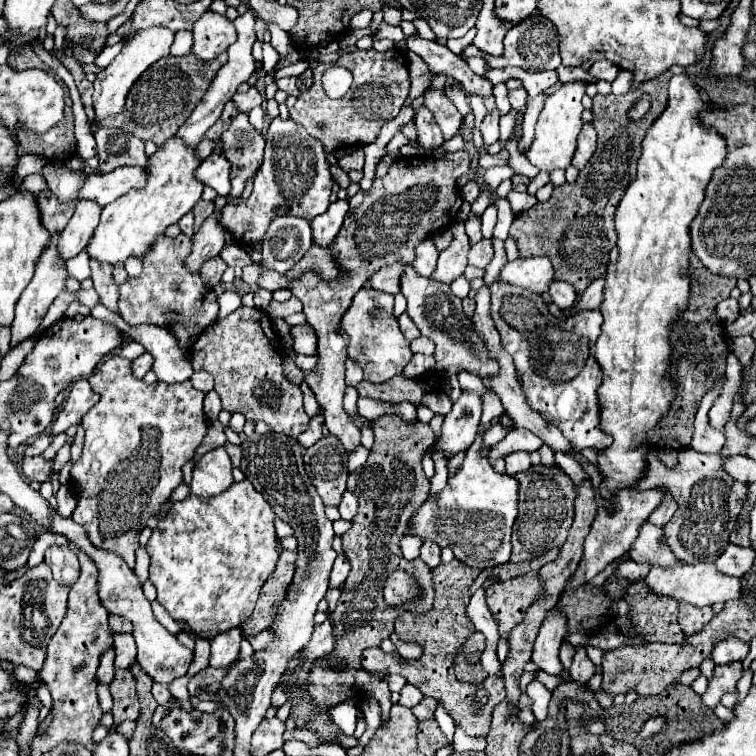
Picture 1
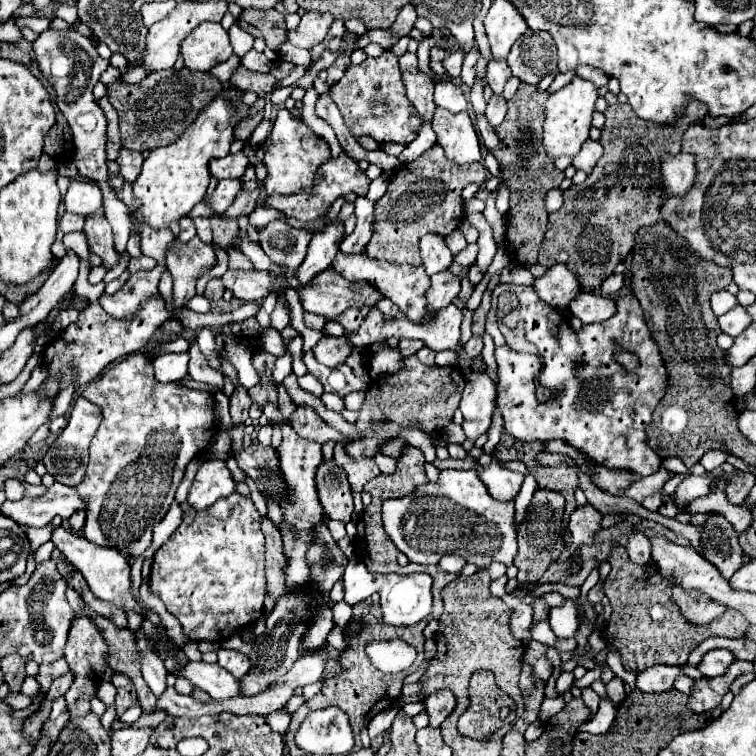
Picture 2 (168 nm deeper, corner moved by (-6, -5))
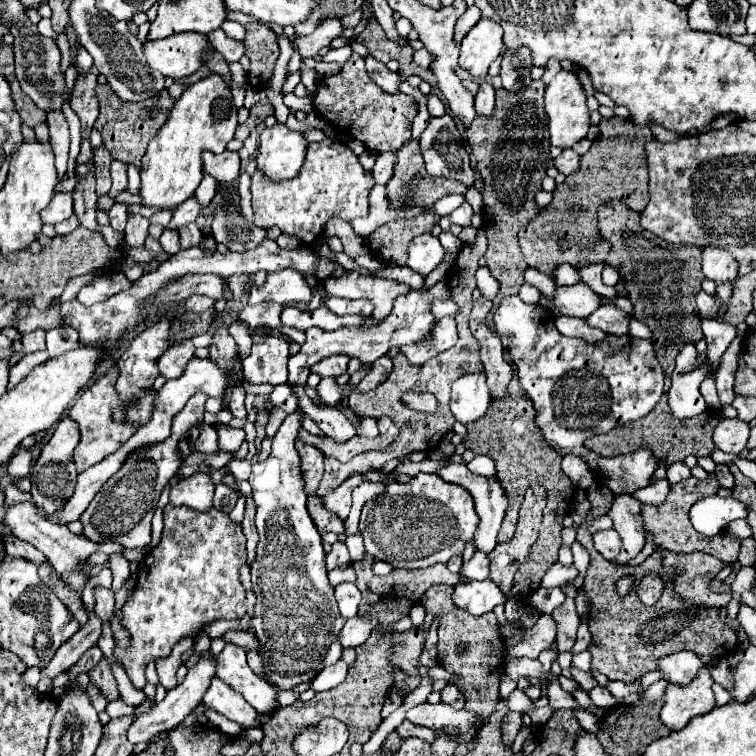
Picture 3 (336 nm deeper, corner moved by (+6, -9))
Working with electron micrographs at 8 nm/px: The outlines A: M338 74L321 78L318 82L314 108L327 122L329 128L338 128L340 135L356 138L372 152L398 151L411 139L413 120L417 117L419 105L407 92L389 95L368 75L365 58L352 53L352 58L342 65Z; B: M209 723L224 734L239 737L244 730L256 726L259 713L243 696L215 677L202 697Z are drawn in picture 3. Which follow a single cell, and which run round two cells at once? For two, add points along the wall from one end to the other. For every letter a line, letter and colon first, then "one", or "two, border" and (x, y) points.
A: one
B: two, border (205, 707), (212, 707), (229, 719), (247, 728)

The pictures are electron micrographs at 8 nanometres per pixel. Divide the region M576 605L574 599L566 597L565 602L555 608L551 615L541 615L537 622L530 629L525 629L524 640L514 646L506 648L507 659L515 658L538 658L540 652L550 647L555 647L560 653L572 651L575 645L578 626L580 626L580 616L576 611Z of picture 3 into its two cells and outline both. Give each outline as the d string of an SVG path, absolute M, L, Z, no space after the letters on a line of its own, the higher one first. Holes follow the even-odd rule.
M566 597L565 602L551 613L558 626L554 647L559 653L570 652L575 645L576 632L581 621L576 610L574 599Z
M541 615L530 629L525 629L524 640L506 648L507 659L538 658L540 652L554 647L558 626L551 615Z

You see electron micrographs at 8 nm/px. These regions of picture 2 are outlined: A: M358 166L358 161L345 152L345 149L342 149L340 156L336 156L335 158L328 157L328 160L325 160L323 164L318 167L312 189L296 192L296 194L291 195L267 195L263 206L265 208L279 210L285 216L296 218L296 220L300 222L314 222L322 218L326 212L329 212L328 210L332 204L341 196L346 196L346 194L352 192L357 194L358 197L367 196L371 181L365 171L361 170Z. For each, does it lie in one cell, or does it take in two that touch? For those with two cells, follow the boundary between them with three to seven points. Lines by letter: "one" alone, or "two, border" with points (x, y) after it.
A: one

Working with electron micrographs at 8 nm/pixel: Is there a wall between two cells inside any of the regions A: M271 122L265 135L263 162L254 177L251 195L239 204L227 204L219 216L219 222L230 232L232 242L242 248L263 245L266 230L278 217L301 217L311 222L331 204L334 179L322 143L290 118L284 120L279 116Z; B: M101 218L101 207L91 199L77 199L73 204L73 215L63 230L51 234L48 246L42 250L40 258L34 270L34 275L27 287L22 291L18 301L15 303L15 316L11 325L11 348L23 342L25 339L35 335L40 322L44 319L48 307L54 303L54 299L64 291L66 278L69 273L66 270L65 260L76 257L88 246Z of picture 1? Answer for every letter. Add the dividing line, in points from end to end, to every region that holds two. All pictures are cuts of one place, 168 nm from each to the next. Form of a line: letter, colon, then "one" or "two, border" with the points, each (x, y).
A: one
B: two, border (61, 231), (58, 236), (57, 247), (64, 260)

